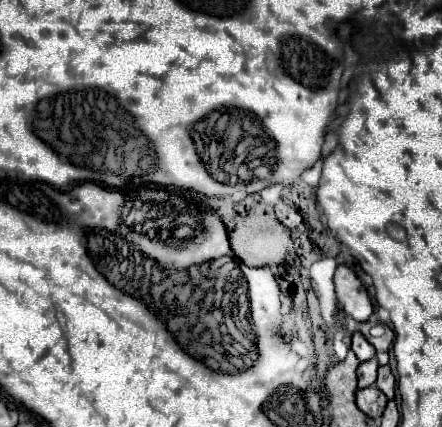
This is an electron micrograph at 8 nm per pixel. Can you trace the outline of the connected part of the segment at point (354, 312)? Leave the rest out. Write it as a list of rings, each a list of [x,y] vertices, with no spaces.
[[[340,264],[336,268],[336,274],[334,274],[334,284],[336,284],[338,302],[344,306],[344,310],[354,320],[366,322],[372,316],[374,308],[372,308],[372,302],[370,302],[366,288],[362,286],[362,282],[354,274],[354,270],[348,268],[346,264]]]

